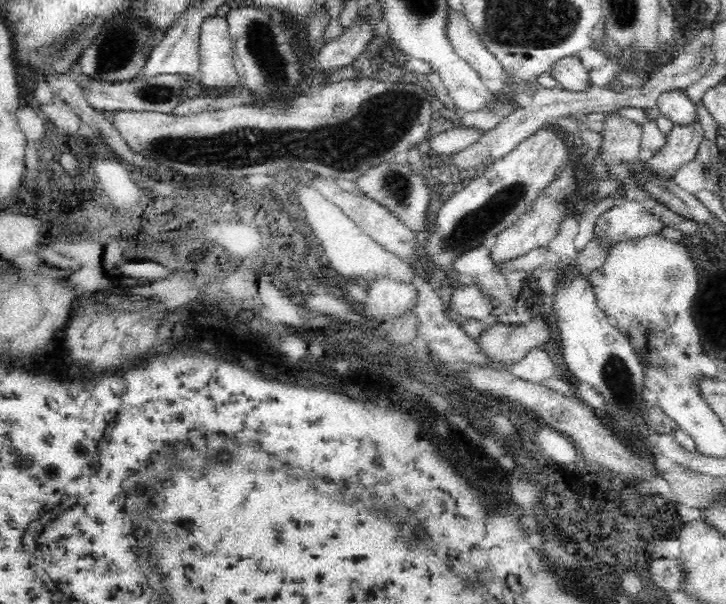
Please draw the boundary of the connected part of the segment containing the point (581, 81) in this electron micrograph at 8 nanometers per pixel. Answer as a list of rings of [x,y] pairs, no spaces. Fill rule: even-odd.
[[[576,55],[560,57],[549,66],[549,74],[556,80],[559,88],[567,91],[584,91],[590,88],[589,73],[581,65]]]

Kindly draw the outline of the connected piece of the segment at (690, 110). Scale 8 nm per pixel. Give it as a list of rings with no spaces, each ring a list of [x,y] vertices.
[[[666,92],[657,99],[659,113],[668,118],[673,126],[688,128],[697,120],[696,105],[684,92]]]

